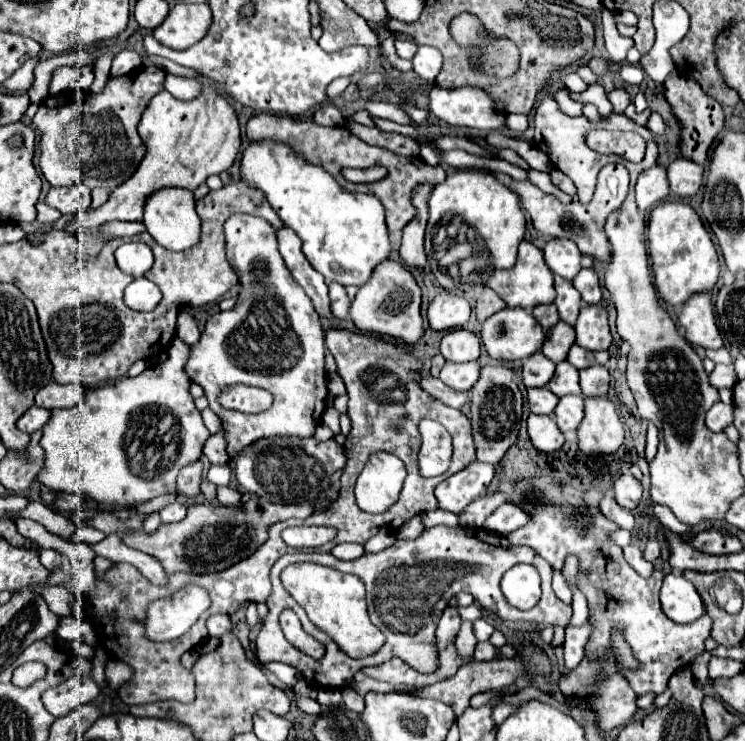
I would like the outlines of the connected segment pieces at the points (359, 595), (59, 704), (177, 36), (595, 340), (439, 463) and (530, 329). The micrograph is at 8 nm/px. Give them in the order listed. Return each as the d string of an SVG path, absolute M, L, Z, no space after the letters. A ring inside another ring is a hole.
M314 562L292 564L280 574L282 586L306 610L308 618L324 630L350 658L366 658L384 644L384 634L370 624L366 612L366 588L354 574L344 574Z
M72 676L62 684L48 688L42 694L42 702L54 718L60 718L84 702L94 702L98 694L100 688L90 676Z
M178 4L170 10L164 24L152 30L152 36L172 50L186 50L204 38L210 22L208 4Z
M582 304L574 328L576 328L576 344L586 350L608 350L612 344L608 316L604 306L600 304L598 306Z
M432 420L420 422L420 434L422 434L420 474L424 478L444 474L450 468L450 458L452 458L450 434L442 424Z
M504 308L494 316L490 316L482 326L482 344L486 346L486 352L494 360L502 360L502 362L514 362L514 360L524 360L532 356L542 348L544 340L546 340L546 334L542 326L526 308Z

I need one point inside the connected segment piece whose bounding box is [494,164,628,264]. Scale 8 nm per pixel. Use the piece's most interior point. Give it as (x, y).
(584, 223)

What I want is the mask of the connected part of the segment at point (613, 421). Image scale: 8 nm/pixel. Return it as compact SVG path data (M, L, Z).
M584 398L584 418L578 426L578 440L584 454L612 454L622 446L622 422L608 398Z

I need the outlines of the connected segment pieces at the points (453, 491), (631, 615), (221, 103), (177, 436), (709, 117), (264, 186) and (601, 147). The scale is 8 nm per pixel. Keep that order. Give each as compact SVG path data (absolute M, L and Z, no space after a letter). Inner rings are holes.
M472 462L464 470L446 478L440 486L436 486L438 508L460 514L472 500L484 496L494 478L494 466L484 462Z
M549 476L532 478L530 485L536 486L536 490L542 493L542 503L520 502L524 510L528 510L528 524L518 528L510 534L510 542L516 546L530 546L538 556L542 556L554 570L562 572L566 556L578 558L578 574L576 574L576 586L584 592L590 608L590 622L594 624L594 630L588 638L588 644L584 648L584 656L590 662L598 662L604 658L610 658L616 662L616 668L626 676L632 690L636 694L662 694L668 686L670 676L678 670L690 664L690 660L696 654L704 652L704 640L710 636L712 622L696 620L692 624L676 624L662 612L660 606L654 606L654 596L658 596L662 586L662 570L654 570L652 576L644 578L634 568L628 566L624 560L623 550L610 540L610 532L618 530L618 526L612 520L606 520L606 516L600 516L598 508L586 508L578 504L570 504L566 498L558 498L561 495L563 485ZM620 628L624 634L624 640L628 642L632 656L638 660L638 670L624 668L620 664L618 652L612 646L612 630Z
M204 82L200 96L188 102L174 98L168 90L156 94L142 114L138 132L148 146L148 152L138 170L124 184L110 192L106 204L96 210L84 210L68 222L68 232L74 234L80 242L78 252L82 252L82 258L98 256L102 246L112 240L110 236L92 234L94 228L114 220L142 222L144 204L150 194L162 188L196 190L200 184L206 182L208 176L228 170L234 164L240 148L240 124L236 110L230 104L230 98L218 92L218 88L214 88L214 84L210 82Z
M174 338L166 362L146 368L136 378L122 378L94 388L74 408L52 410L50 420L42 428L40 446L44 448L44 468L38 480L54 492L84 494L98 504L116 508L136 508L156 496L176 492L178 470L202 456L202 446L210 436L188 392L190 380L184 374L188 354L188 346L180 338Z
M674 70L666 78L666 82L664 82L664 96L670 102L670 106L674 108L674 114L676 114L676 118L682 124L682 140L680 140L682 156L690 158L690 160L694 160L698 164L704 164L708 160L708 150L710 150L712 142L716 140L716 136L724 128L722 106L712 96L706 96L706 92L694 80L680 76L678 70Z
M280 140L250 142L242 154L240 178L258 188L284 226L292 228L302 240L308 262L328 280L342 286L362 286L378 262L390 254L390 238L384 222L384 206L372 194L348 192L330 172L306 162L302 152Z
M592 130L588 132L586 142L600 154L616 154L628 162L640 162L644 158L644 140L634 132Z

